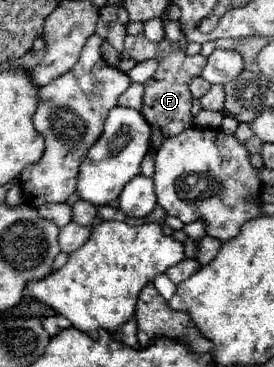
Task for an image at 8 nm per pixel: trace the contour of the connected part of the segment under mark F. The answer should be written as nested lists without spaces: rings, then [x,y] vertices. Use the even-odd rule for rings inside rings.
[[[144,34],[138,36],[126,36],[124,40],[124,48],[126,54],[130,54],[130,58],[134,58],[136,62],[144,62],[150,58],[158,60],[158,70],[154,74],[154,78],[146,84],[146,92],[144,92],[144,106],[142,106],[142,114],[150,124],[158,124],[164,132],[164,136],[174,136],[178,132],[182,132],[184,128],[188,128],[192,124],[192,94],[190,94],[190,80],[202,74],[204,68],[204,56],[202,54],[194,54],[188,56],[184,52],[178,50],[176,44],[168,42],[166,38],[160,44],[150,42]]]

